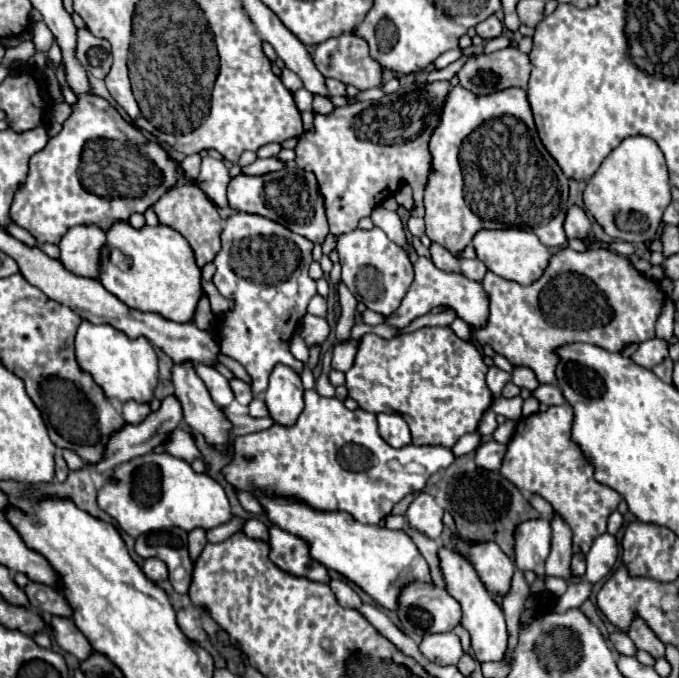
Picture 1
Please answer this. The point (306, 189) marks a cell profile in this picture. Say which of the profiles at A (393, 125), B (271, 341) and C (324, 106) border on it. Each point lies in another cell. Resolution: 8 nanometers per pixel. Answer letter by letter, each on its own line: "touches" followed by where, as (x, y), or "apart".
A: touches (319, 190)
B: touches (279, 224)
C: apart

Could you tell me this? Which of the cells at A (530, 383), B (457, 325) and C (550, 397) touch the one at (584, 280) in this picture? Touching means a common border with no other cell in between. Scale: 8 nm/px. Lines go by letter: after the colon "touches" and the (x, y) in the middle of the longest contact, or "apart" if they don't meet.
A: touches (531, 370)
B: touches (472, 334)
C: touches (549, 383)

